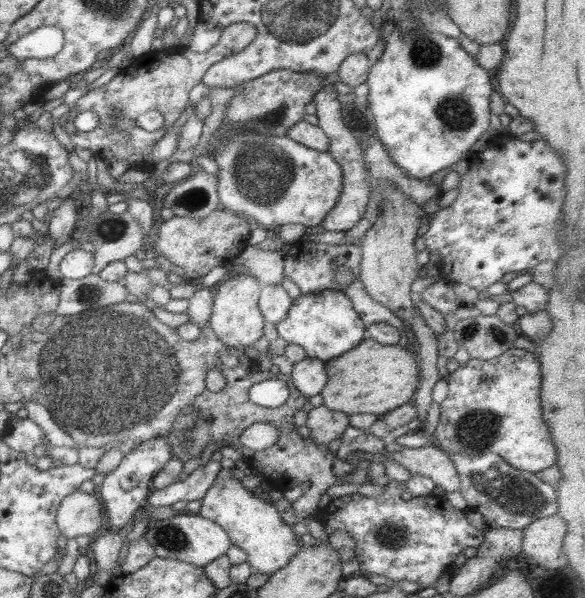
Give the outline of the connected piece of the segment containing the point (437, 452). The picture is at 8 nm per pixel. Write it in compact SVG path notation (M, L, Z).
M436 444L416 448L404 448L401 451L383 451L384 457L392 459L406 467L411 477L422 475L432 478L446 492L458 491L460 478L451 455Z

